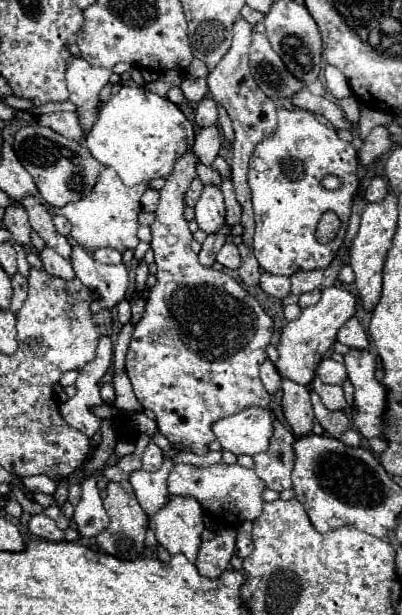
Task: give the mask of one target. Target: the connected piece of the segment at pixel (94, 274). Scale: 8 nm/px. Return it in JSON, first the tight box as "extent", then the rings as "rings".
{"extent":[71,244,129,310],"rings":[[[79,244],[73,246],[71,264],[73,264],[75,276],[101,296],[99,302],[93,302],[93,310],[103,310],[103,308],[111,310],[115,304],[119,304],[125,298],[125,292],[129,286],[129,274],[123,264],[121,266],[99,264]]]}

